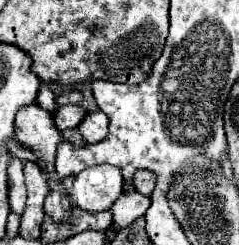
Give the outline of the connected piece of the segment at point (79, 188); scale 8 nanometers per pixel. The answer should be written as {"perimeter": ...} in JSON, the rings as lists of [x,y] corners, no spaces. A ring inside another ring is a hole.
{"perimeter":[[[95,165],[83,169],[71,185],[71,199],[87,213],[99,213],[111,209],[115,199],[123,191],[121,171],[113,165]]]}

